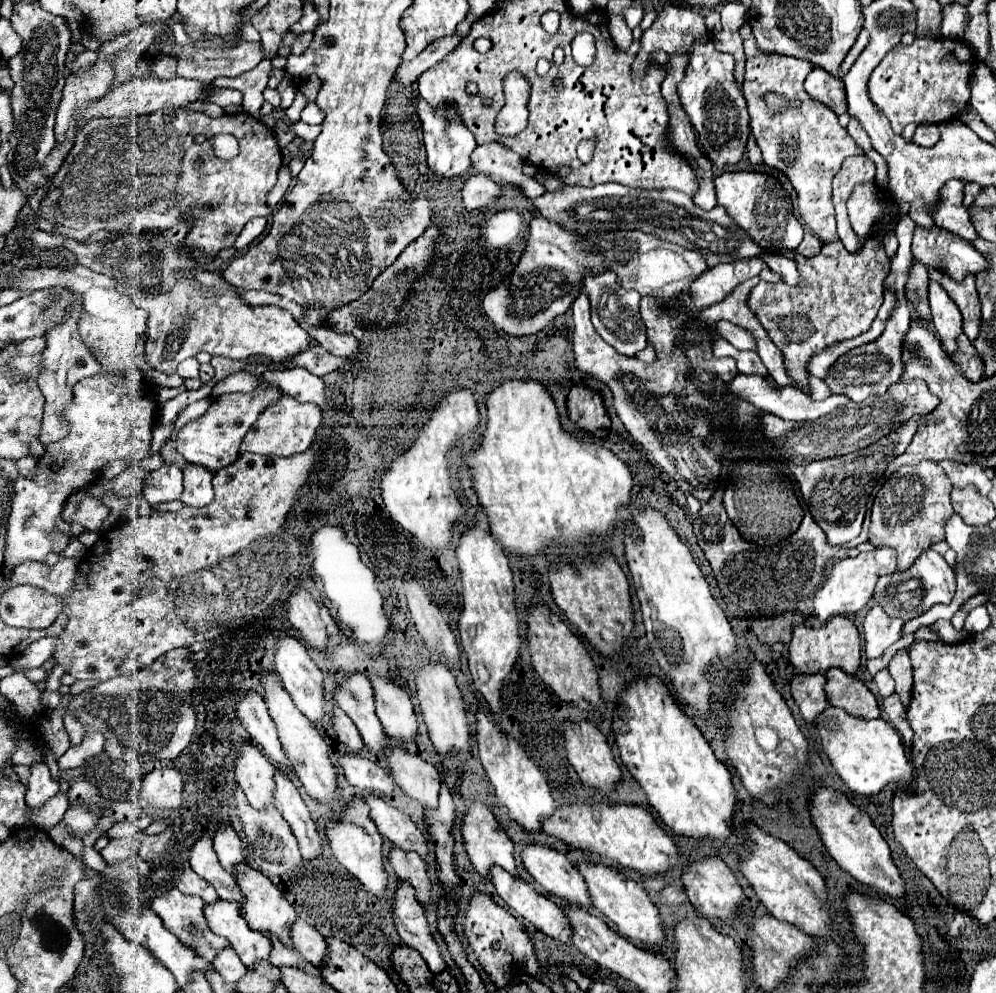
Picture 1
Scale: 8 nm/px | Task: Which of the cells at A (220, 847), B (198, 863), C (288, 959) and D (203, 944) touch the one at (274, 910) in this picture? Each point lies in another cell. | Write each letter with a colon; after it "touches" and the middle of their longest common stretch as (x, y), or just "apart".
A: touches (236, 865)
B: touches (238, 888)
C: touches (280, 941)
D: apart

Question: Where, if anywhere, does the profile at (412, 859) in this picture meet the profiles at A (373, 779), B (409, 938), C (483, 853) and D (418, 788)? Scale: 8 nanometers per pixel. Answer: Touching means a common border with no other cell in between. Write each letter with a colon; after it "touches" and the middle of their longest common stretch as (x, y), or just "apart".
A: apart
B: touches (412, 888)
C: apart
D: apart

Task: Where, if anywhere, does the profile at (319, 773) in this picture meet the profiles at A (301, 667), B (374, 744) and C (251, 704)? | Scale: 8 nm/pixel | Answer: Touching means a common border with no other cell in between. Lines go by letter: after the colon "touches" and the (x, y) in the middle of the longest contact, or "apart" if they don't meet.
A: touches (293, 699)
B: apart
C: touches (276, 733)

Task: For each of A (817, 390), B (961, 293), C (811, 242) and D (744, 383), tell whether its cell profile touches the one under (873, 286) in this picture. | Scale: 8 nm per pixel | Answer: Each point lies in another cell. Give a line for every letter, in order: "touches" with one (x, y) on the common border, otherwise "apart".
A: touches (807, 382)
B: apart
C: touches (809, 256)
D: touches (800, 388)

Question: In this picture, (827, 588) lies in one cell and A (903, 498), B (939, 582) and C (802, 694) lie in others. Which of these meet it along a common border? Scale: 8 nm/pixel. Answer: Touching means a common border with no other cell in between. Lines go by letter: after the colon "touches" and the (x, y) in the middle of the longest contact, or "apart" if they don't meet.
A: touches (894, 550)
B: touches (878, 580)
C: apart

